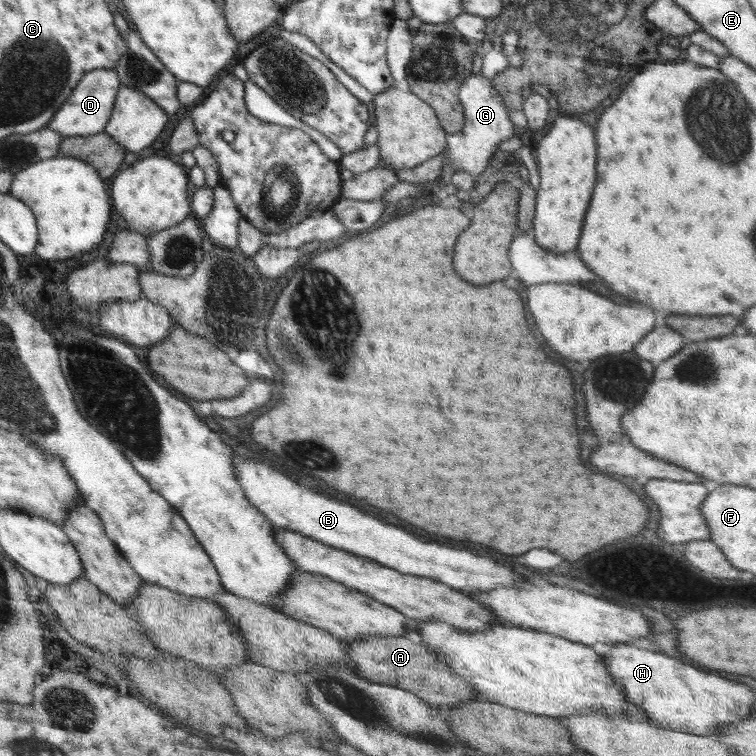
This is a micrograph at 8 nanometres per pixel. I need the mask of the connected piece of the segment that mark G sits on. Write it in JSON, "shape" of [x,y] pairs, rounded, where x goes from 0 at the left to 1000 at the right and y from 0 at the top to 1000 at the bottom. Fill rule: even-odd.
{"shape":[[[624,97],[608,114],[607,131],[612,140],[615,163],[611,172],[591,179],[591,193],[585,201],[587,204],[586,230],[578,238],[569,241],[570,247],[586,243],[591,233],[602,226],[620,228],[632,233],[646,220],[648,208],[659,198],[657,192],[679,180],[680,165],[673,157],[671,140],[649,106],[636,97]]]}

